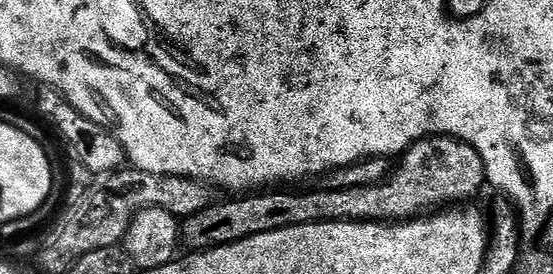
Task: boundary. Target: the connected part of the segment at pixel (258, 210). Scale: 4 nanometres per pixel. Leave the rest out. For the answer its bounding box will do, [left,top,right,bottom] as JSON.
[181,136,487,250]

